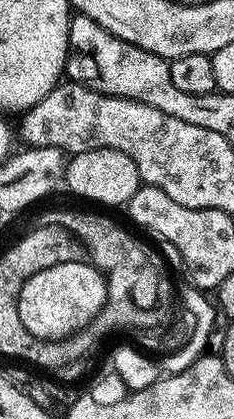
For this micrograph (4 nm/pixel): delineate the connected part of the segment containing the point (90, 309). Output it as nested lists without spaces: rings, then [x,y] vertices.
[[[84,260],[66,262],[50,266],[24,283],[16,303],[18,318],[22,326],[36,336],[37,341],[67,340],[69,336],[88,327],[99,315],[107,297],[108,286],[99,268]]]

